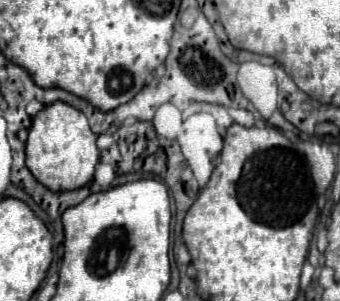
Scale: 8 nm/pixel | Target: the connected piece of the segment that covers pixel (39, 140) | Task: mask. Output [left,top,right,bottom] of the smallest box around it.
[27,101,99,193]

